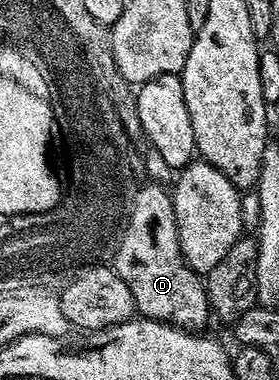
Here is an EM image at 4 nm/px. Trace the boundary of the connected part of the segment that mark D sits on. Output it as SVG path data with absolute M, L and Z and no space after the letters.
M142 184L134 196L127 227L131 228L131 262L116 262L118 276L131 288L137 314L181 330L201 332L211 311L202 275L185 262L179 244L173 195L164 185Z

